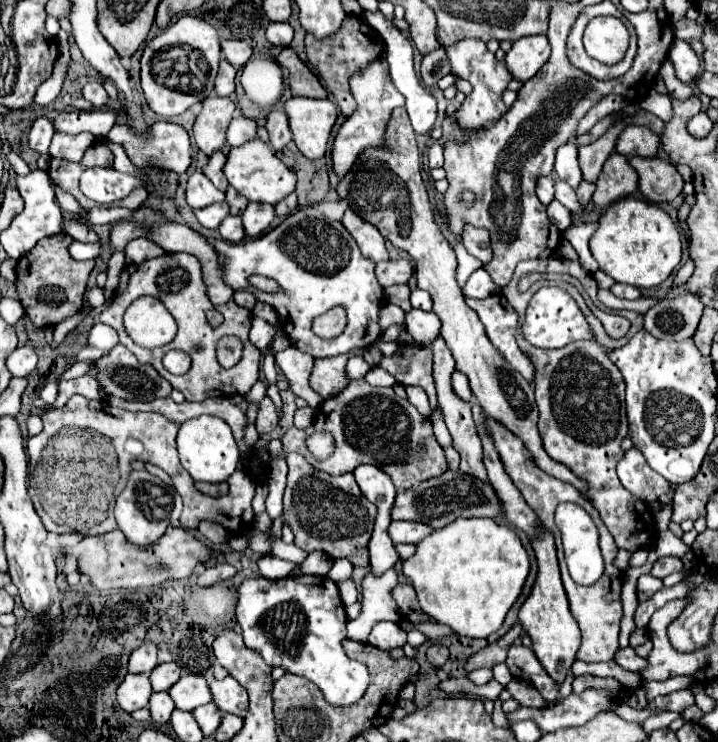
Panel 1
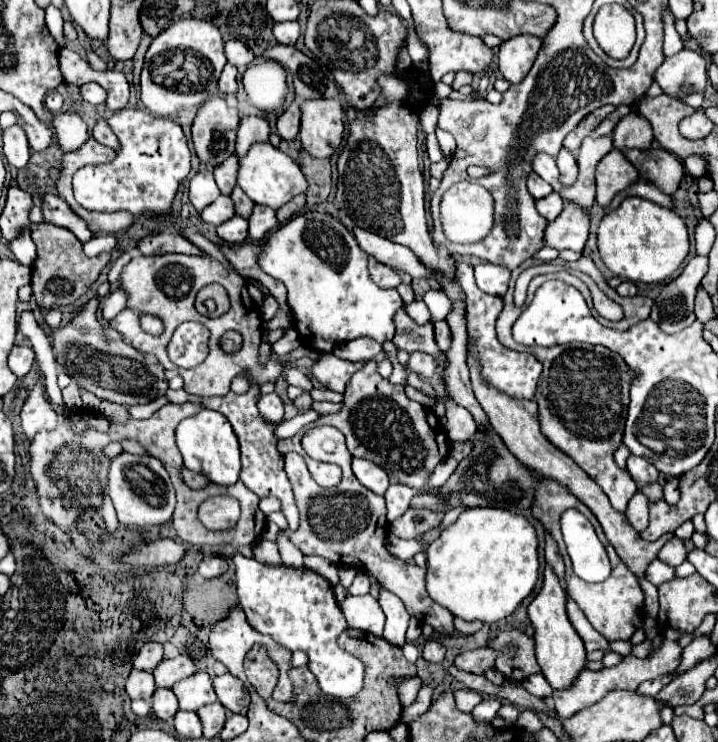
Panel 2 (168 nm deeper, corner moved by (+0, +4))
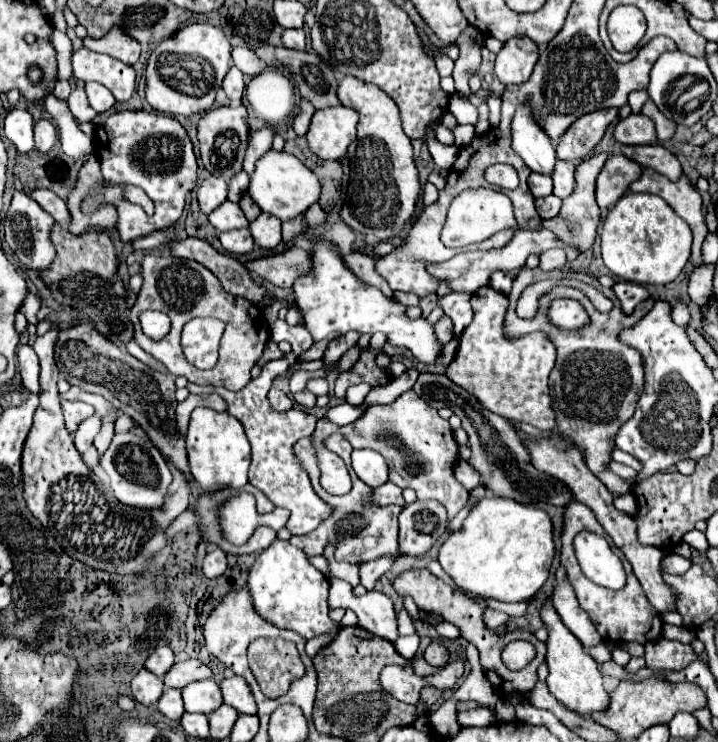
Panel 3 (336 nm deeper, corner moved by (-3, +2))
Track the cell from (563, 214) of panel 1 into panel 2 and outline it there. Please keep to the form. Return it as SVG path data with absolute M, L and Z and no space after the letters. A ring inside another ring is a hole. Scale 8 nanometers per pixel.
M550 194L550 196L546 196L546 198L540 198L540 200L536 200L536 210L548 220L548 222L552 222L552 220L556 220L556 216L562 212L562 206L564 206L564 200L560 198L560 194Z

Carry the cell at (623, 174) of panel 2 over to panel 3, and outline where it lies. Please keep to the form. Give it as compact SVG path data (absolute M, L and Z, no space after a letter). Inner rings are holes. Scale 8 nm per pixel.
M613 154L607 158L599 178L597 178L597 204L601 210L609 210L615 202L629 190L629 184L641 176L643 168L625 158L623 154Z

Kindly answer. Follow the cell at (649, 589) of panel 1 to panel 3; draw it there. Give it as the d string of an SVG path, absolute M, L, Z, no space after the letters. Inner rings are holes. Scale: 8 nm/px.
M675 552L667 554L663 558L663 562L661 562L661 570L669 572L669 574L683 574L689 566L691 566L691 558L683 558L683 556L675 554Z

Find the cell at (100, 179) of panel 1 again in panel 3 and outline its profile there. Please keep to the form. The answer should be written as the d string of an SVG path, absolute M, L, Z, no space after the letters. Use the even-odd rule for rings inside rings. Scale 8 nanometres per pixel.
M145 110L115 112L95 128L95 152L101 164L101 174L109 184L107 188L99 190L95 200L113 202L117 206L117 230L123 242L171 228L181 218L187 194L197 184L197 158L193 154L193 144L187 130L173 116ZM125 184L139 186L147 192L147 196L151 196L155 202L153 216L147 216L141 206L129 204L121 198L121 188Z

